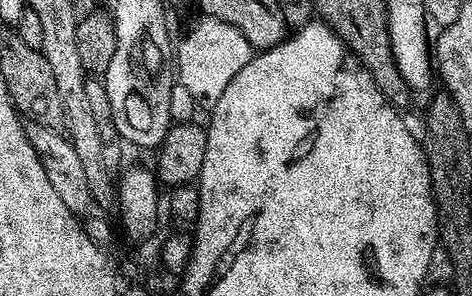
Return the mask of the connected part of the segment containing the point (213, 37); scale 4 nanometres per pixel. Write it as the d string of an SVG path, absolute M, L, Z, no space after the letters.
M201 16L201 19L186 32L180 35L175 46L175 74L189 90L194 90L203 98L216 100L223 96L227 84L240 72L251 57L250 39L238 26L212 16Z

